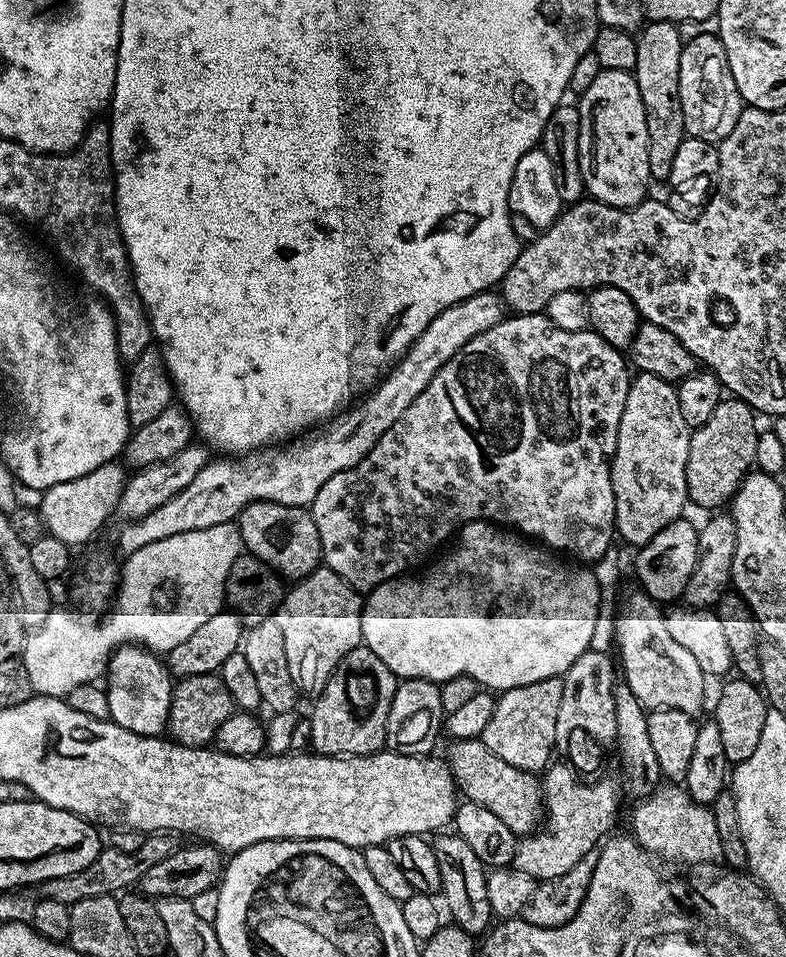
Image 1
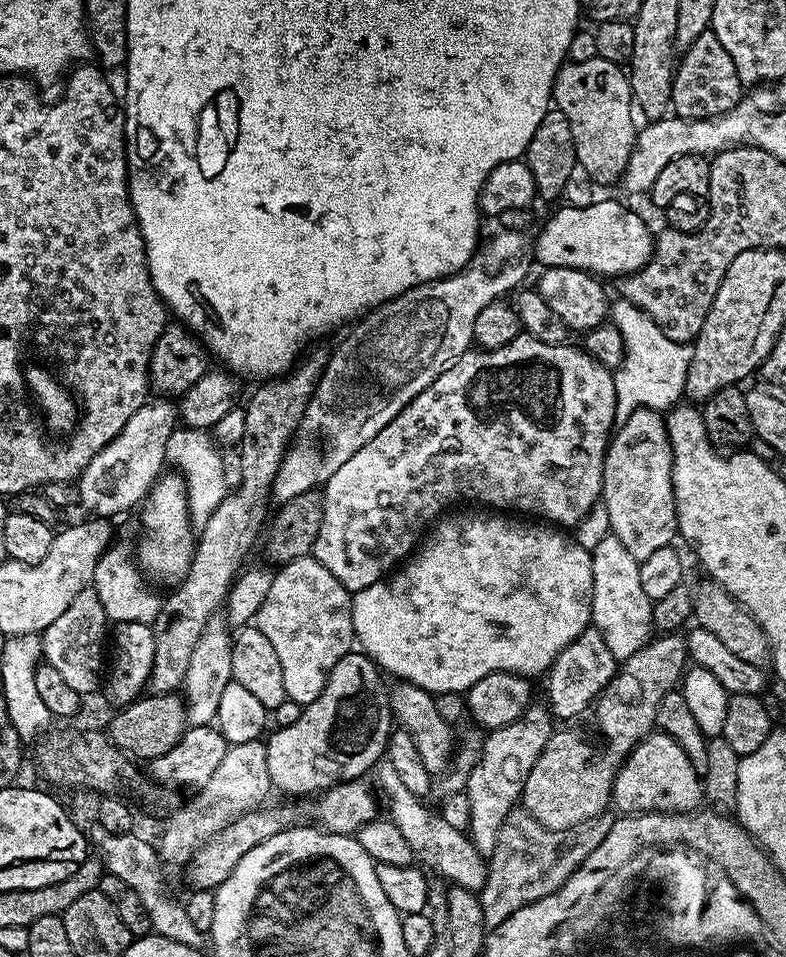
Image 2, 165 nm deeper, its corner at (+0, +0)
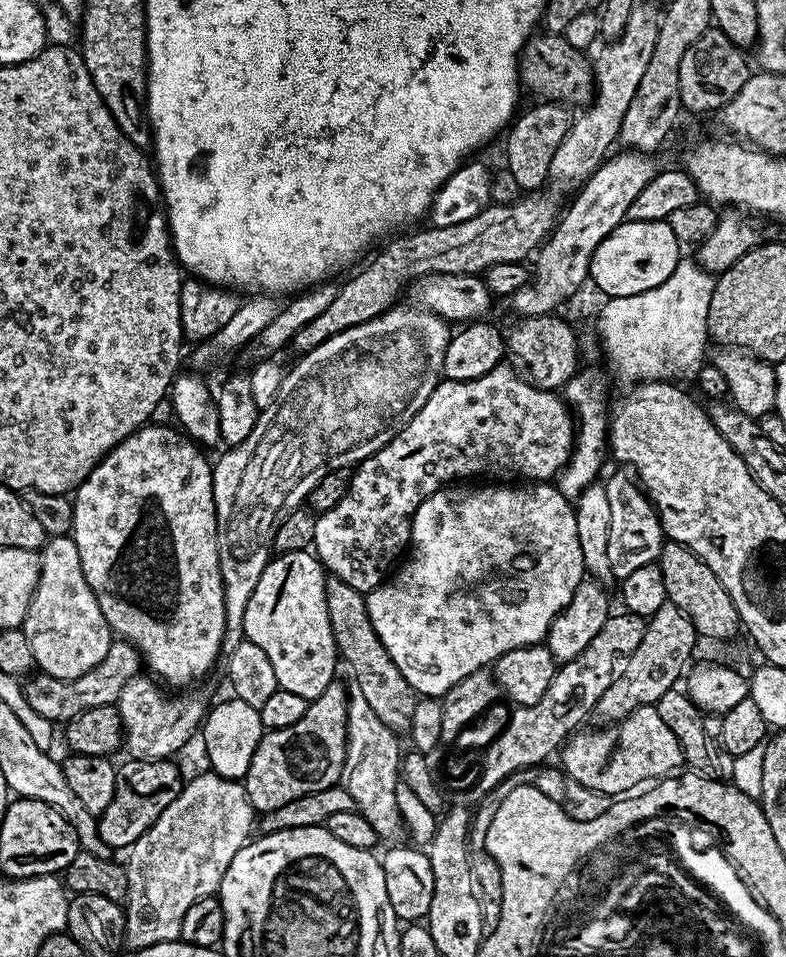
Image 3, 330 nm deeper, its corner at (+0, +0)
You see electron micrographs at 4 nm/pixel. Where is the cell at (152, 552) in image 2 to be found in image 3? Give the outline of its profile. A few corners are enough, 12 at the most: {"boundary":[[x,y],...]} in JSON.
{"boundary":[[149,422],[74,493],[82,574],[173,689],[221,659],[212,464]]}

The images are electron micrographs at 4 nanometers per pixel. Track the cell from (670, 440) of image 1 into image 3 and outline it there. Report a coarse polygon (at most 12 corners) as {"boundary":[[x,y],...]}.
{"boundary":[[631,475],[604,484],[617,581],[659,561],[656,505]]}

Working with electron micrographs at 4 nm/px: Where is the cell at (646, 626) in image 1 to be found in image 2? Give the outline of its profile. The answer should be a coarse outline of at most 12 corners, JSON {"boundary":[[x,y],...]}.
{"boundary":[[608,533],[592,553],[592,624],[626,662],[653,639],[640,561]]}

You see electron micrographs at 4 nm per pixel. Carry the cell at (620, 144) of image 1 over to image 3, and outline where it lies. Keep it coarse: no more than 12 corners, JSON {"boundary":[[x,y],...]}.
{"boundary":[[561,33],[524,45],[521,85],[551,103],[586,106],[595,71]]}

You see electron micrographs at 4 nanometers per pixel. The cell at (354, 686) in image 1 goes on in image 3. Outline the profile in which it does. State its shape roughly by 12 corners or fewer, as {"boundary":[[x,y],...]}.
{"boundary":[[348,688],[265,731],[242,783],[257,813],[335,788]]}

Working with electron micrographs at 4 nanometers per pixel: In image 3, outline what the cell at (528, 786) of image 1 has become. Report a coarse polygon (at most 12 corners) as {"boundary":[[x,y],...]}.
{"boundary":[[326,583],[339,659],[390,731],[407,733],[418,693],[382,646],[365,593]]}

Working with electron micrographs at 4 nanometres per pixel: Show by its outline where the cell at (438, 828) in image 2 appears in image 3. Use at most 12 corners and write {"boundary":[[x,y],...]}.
{"boundary":[[348,688],[342,786],[377,837],[401,831],[397,733]]}

